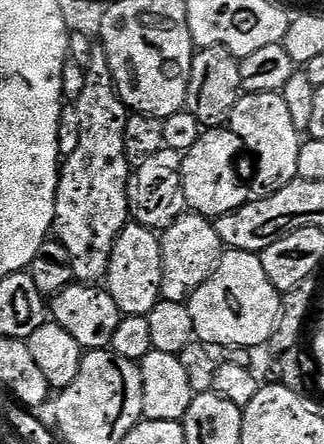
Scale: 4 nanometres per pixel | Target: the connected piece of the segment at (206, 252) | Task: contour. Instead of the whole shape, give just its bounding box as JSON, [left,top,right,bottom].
[161,212,224,302]

